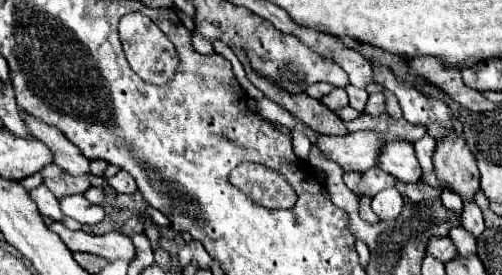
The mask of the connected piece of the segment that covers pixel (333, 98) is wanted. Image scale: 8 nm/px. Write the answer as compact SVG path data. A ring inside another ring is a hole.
M334 89L332 93L328 93L328 95L322 99L322 103L324 103L328 109L336 111L336 109L348 105L348 95L346 95L344 89Z

